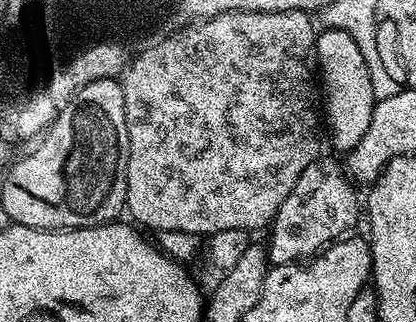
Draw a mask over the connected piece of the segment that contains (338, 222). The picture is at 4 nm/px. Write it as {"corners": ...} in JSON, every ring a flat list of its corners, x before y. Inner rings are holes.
{"corners":[[313,162,296,180,296,188,288,192,284,204,276,212,269,227,268,262,271,267,289,266,299,260,309,260,326,249,331,242,349,235,354,221,360,218,360,198,354,195,355,183,345,169,334,162]]}

